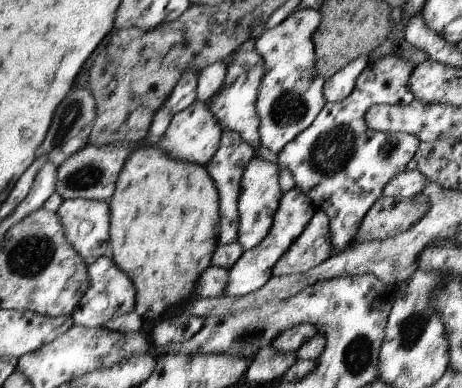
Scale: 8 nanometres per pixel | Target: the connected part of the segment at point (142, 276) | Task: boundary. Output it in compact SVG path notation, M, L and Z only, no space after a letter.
M156 145L132 151L117 180L116 192L108 201L112 211L109 255L134 283L137 303L133 308L144 320L158 320L178 300L191 296L200 276L212 264L220 242L220 192L205 167L174 159Z

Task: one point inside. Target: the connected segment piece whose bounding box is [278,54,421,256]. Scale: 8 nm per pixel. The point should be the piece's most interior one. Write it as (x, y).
(342, 164)

